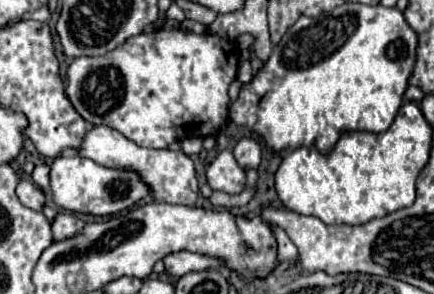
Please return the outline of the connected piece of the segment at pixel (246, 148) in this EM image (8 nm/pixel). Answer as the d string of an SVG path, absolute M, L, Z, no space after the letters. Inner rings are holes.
M242 138L232 150L238 166L242 168L258 168L262 158L262 148L256 138Z

